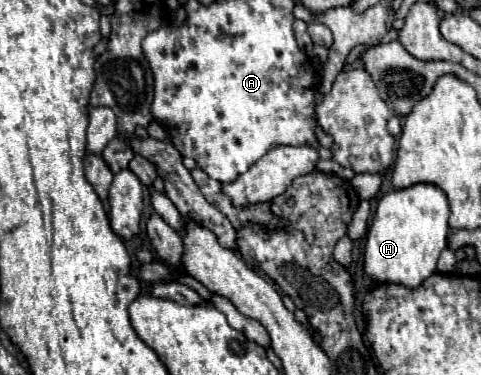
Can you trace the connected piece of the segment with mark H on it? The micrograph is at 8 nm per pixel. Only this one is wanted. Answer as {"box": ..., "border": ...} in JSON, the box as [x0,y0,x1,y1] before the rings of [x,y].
{"box":[363,184,449,290],"border":[[[415,184],[403,190],[385,194],[375,210],[373,222],[367,232],[363,270],[365,274],[381,284],[401,284],[413,290],[435,268],[441,250],[447,246],[449,234],[449,202],[441,188],[433,184]]]}

